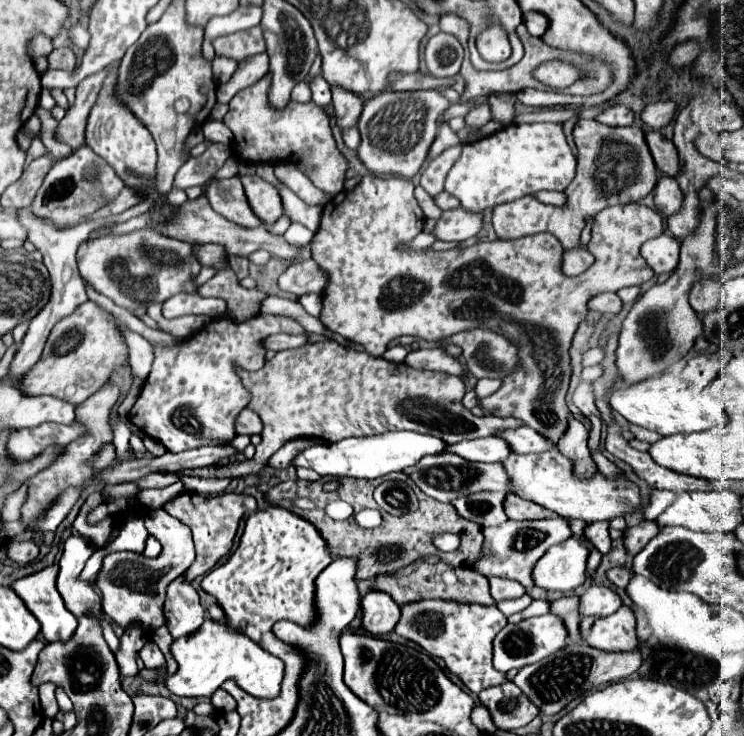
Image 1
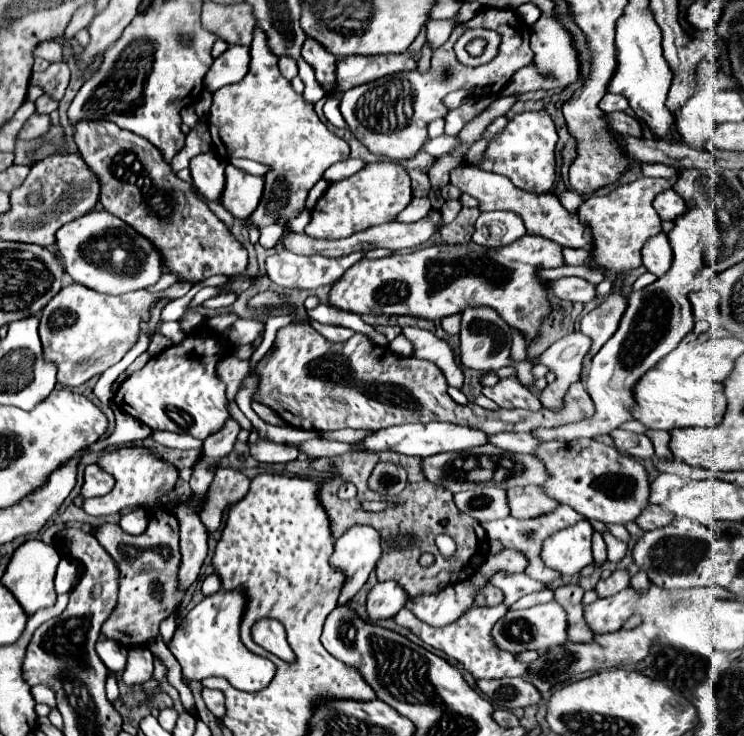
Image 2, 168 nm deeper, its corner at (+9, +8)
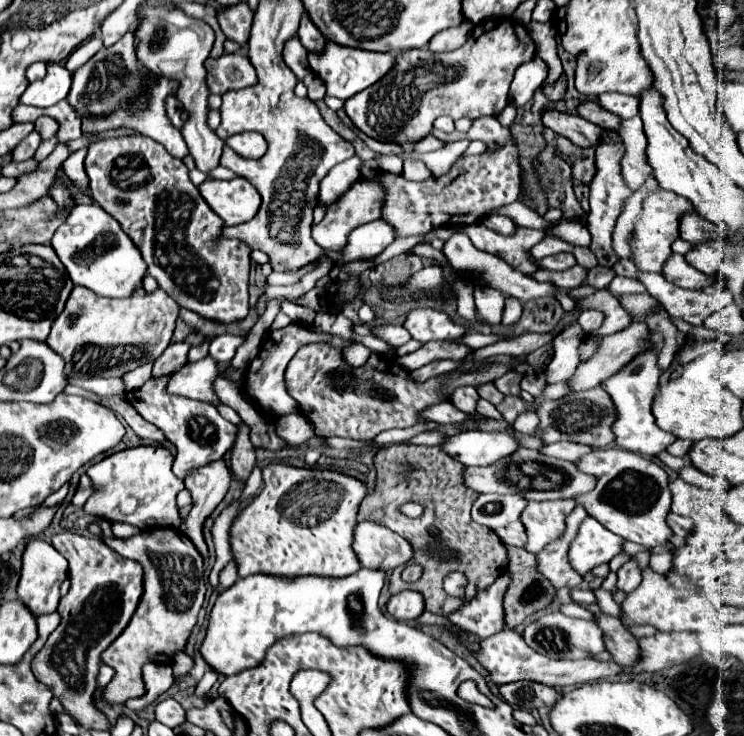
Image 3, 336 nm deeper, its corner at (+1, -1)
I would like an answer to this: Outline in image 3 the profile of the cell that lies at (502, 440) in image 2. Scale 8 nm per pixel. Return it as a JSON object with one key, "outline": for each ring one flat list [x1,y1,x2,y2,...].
{"outline":[[555,442,555,444,547,444,541,448,543,454,553,456,553,458,561,458,561,460,571,460,577,462,583,454,589,454,593,448,591,446,583,446,577,442]]}

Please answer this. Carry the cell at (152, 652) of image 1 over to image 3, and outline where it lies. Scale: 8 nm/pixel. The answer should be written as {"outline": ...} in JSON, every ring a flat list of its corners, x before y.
{"outline":[[145,664,143,668,143,680,147,686,147,694,135,700,129,700,129,708,145,708,149,704,153,704,161,694,165,694,171,686,173,686,173,674,171,674,171,666,165,664]]}

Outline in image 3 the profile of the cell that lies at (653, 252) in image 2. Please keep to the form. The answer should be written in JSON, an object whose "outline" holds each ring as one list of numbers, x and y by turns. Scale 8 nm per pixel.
{"outline":[[673,254,665,268,663,268,663,276,673,282,675,286,687,288,687,290,709,290,709,288,725,288,727,286,727,278,723,278,721,274,717,276,705,276,699,270,695,270,693,266,689,266,685,262,683,256]]}

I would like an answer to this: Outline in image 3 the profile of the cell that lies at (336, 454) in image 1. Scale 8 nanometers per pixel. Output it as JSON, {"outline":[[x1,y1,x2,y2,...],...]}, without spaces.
{"outline":[[509,430,501,432,461,432,451,436,441,448,465,466,489,466,519,450,519,440]]}

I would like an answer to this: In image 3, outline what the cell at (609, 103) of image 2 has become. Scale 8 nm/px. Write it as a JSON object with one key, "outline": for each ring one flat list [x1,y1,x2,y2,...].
{"outline":[[615,92,601,94,599,104,605,110,609,110,609,112,621,116,621,118,631,118,639,112,639,98,633,98,633,96,627,96,627,94,615,94]]}

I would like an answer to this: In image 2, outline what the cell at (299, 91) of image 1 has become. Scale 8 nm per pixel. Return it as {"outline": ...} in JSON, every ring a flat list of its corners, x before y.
{"outline":[[281,57,279,59,279,69,281,69,281,73,283,73,283,77,285,79,293,79,293,77,297,77,297,63,295,63,295,59,291,59,291,57]]}

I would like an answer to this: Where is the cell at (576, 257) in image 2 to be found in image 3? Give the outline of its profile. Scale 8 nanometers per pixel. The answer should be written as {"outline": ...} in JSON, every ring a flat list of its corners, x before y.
{"outline":[[573,266,573,268,563,270,563,272,537,270,531,274,531,278,539,280,539,282,553,282,559,288,579,288,587,278,587,270,583,266]]}

